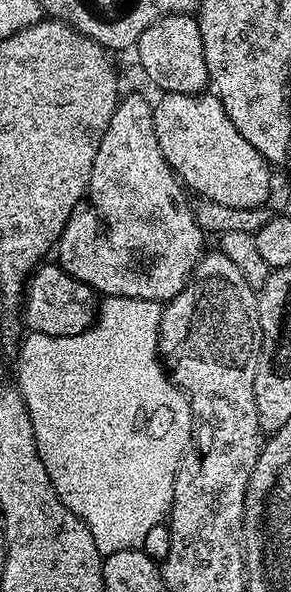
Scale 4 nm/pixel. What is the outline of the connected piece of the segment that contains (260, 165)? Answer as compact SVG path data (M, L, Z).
M212 92L199 94L165 94L159 95L152 107L152 119L154 120L154 132L158 136L158 148L162 148L162 156L167 160L172 173L180 179L181 183L193 195L209 202L226 204L230 208L250 208L251 206L264 206L267 203L268 189L272 186L272 174L270 164L230 124L230 116L226 116L226 108L222 108L219 98Z

